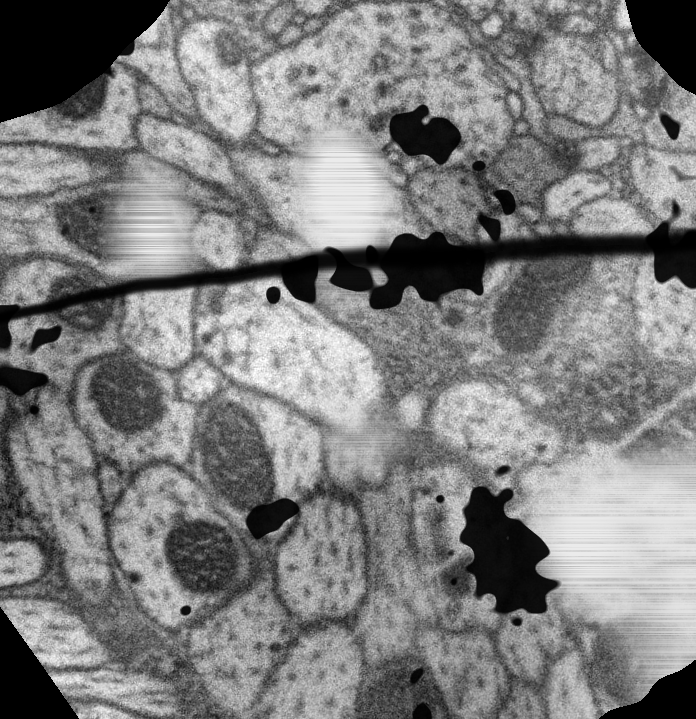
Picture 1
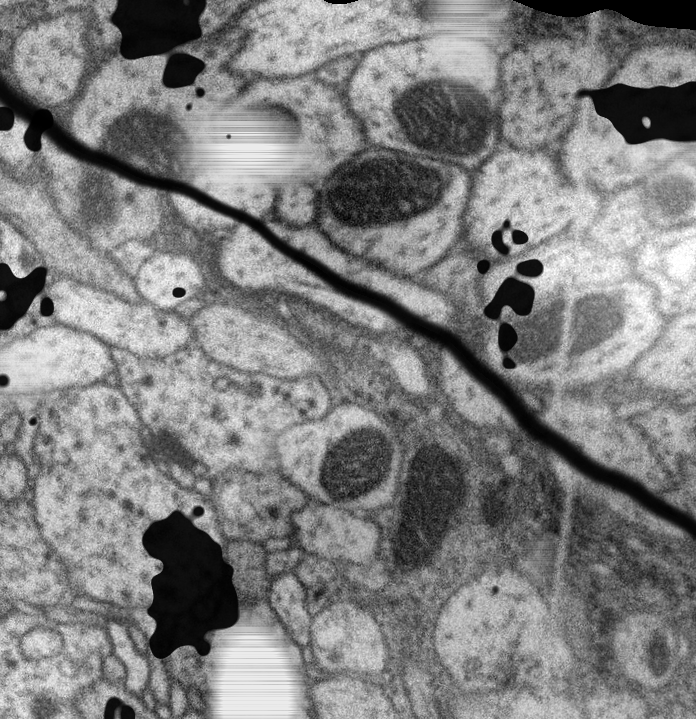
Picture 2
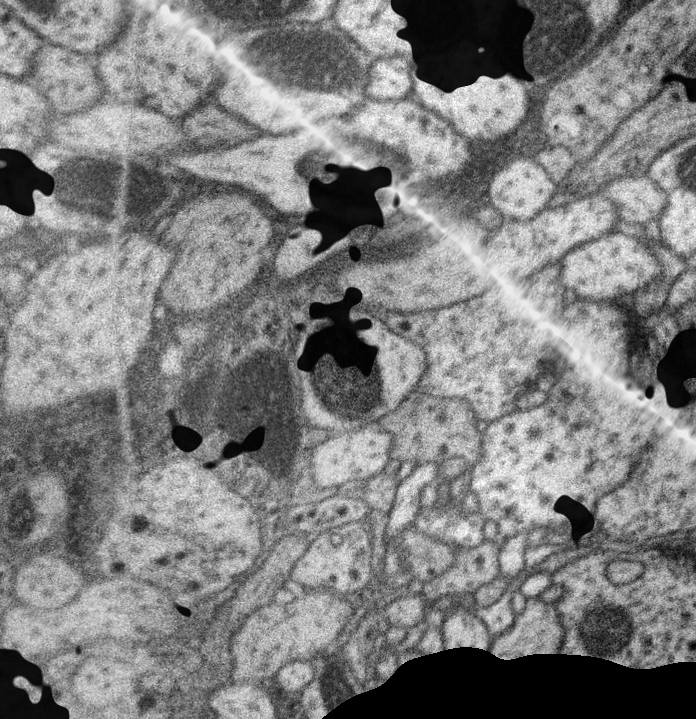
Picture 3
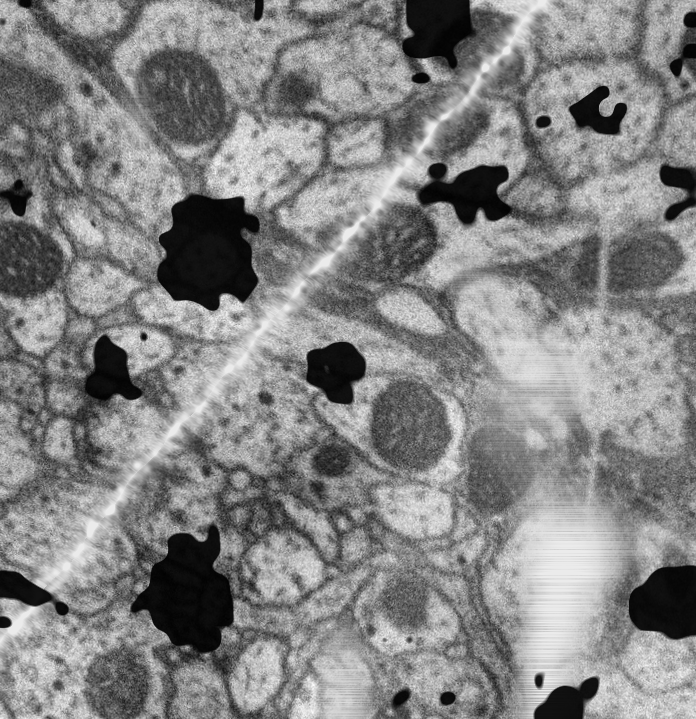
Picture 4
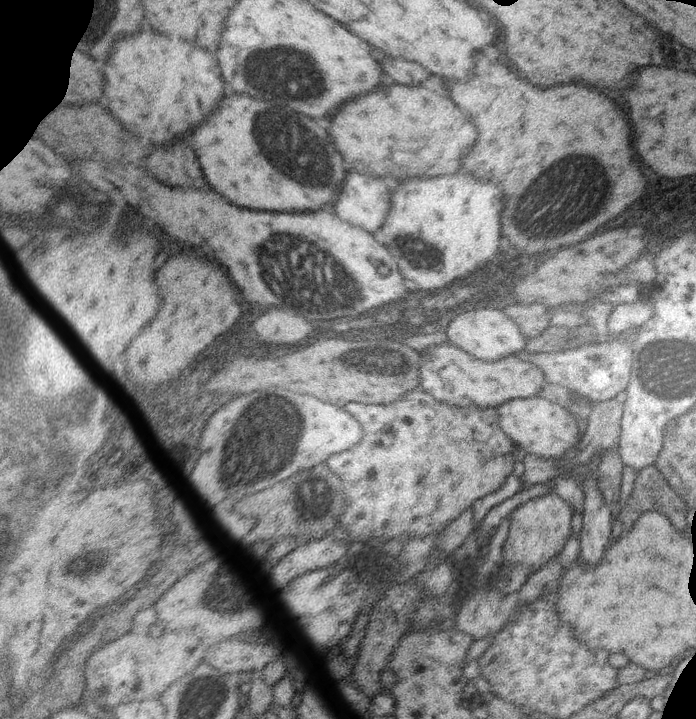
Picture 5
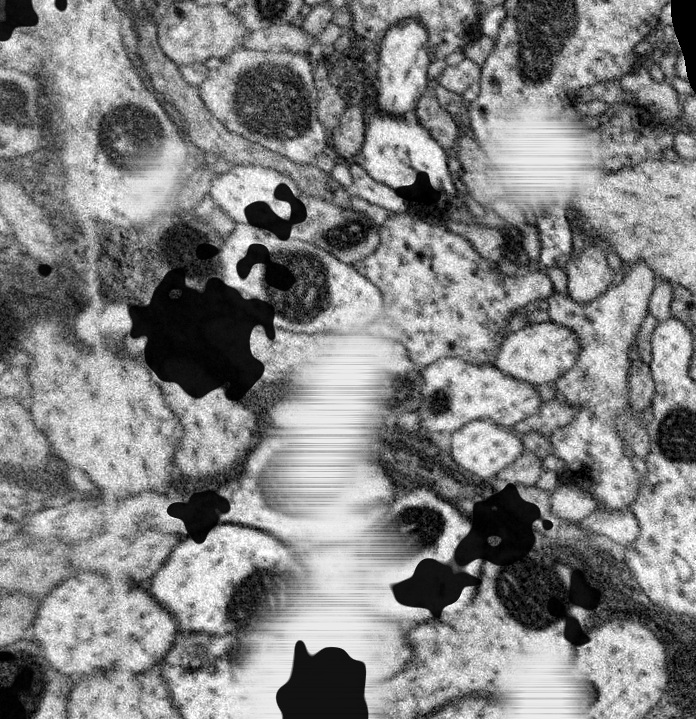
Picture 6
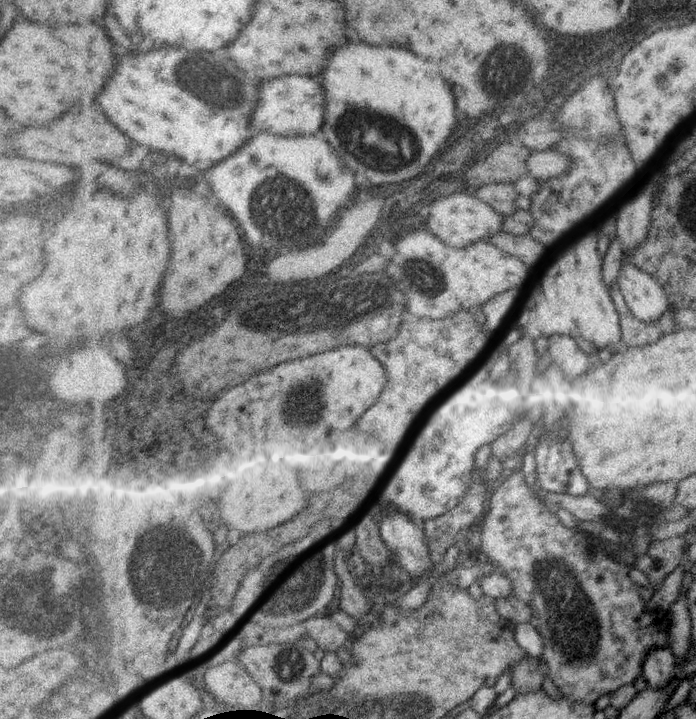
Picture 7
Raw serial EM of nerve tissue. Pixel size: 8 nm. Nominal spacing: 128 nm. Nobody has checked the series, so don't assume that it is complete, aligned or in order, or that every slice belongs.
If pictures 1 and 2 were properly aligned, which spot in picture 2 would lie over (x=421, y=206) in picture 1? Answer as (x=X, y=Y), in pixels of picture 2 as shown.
(x=230, y=477)

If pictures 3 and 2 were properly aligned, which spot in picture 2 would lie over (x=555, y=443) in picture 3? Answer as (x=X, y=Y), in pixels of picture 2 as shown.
(x=139, y=508)

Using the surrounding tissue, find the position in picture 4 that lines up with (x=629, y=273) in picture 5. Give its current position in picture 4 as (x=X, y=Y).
(x=97, y=149)

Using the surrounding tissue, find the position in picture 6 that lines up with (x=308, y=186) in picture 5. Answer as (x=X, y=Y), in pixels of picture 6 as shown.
(x=294, y=559)

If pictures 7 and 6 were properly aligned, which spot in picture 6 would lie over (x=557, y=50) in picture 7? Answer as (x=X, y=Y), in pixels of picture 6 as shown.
(x=585, y=616)

